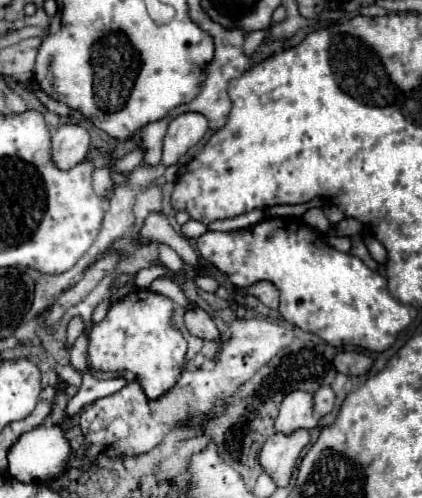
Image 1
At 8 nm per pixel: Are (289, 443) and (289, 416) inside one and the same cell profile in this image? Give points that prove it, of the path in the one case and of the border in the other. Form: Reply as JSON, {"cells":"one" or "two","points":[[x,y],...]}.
{"cells":"two","points":[[275,431],[284,434],[291,434],[293,431],[299,430],[300,428],[305,428],[306,430],[312,431]]}

